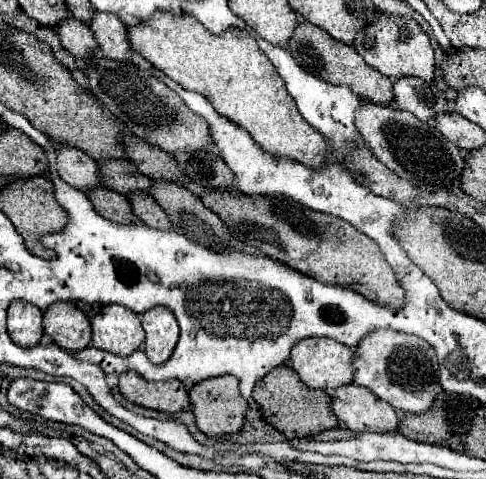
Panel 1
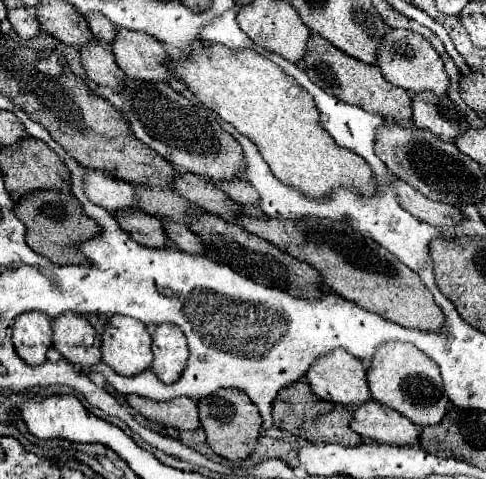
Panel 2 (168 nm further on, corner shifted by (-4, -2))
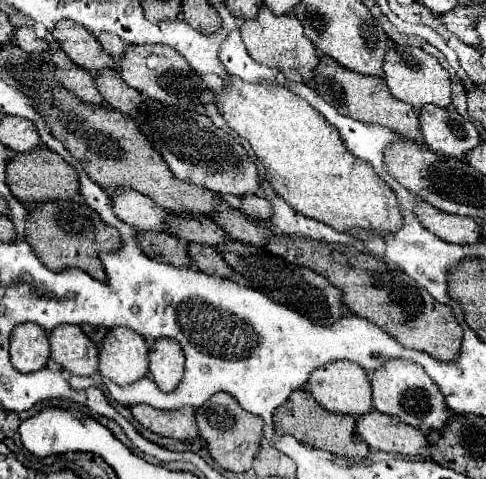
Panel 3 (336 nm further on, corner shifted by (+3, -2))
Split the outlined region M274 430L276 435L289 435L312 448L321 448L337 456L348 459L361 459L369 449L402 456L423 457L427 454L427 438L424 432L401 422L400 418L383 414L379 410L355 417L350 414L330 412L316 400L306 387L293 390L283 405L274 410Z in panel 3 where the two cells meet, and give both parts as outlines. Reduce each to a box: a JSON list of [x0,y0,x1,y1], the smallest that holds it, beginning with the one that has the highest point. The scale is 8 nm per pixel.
[[274,387,369,459],[355,409,427,458]]

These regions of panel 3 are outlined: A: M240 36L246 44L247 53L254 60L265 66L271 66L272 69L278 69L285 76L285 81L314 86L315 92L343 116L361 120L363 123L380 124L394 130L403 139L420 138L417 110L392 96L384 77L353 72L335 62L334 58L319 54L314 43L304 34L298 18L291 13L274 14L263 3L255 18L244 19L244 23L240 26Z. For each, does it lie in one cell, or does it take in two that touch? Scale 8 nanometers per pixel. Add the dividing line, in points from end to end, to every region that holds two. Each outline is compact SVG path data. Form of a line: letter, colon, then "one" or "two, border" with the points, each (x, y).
A: two, border (320, 54), (312, 71), (312, 85)

